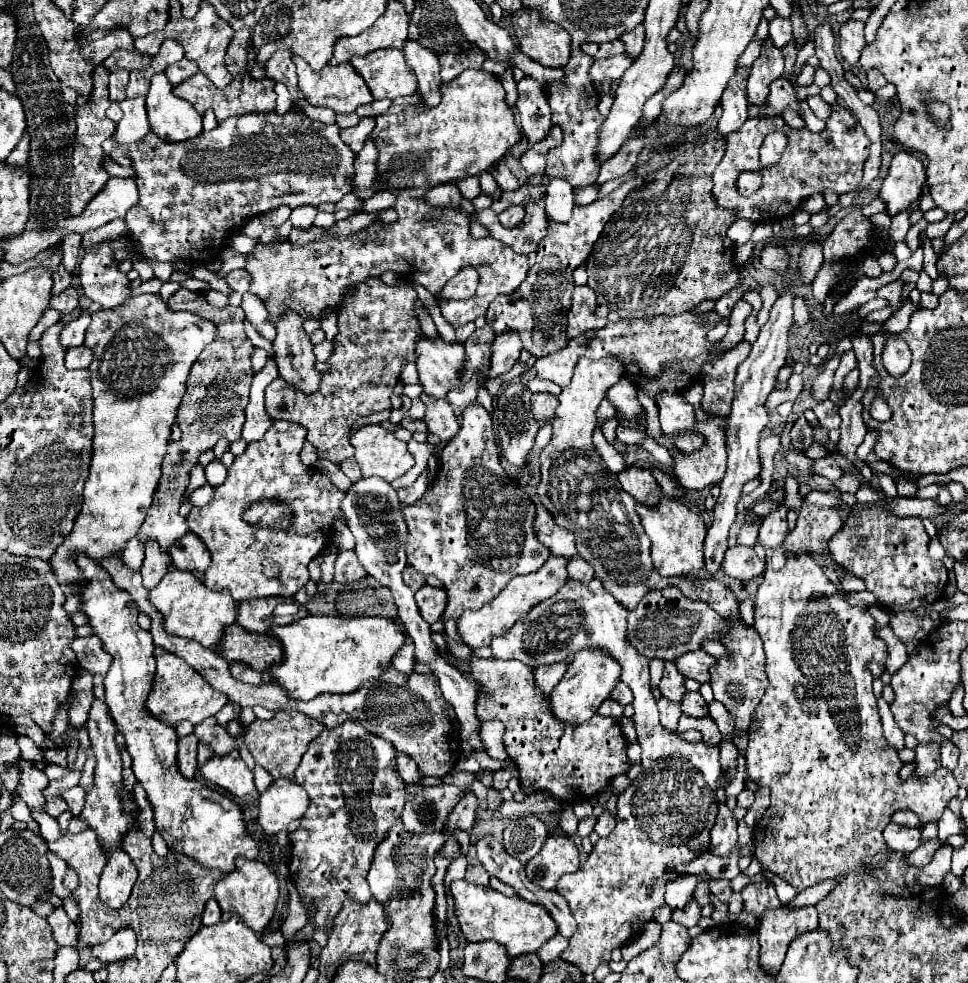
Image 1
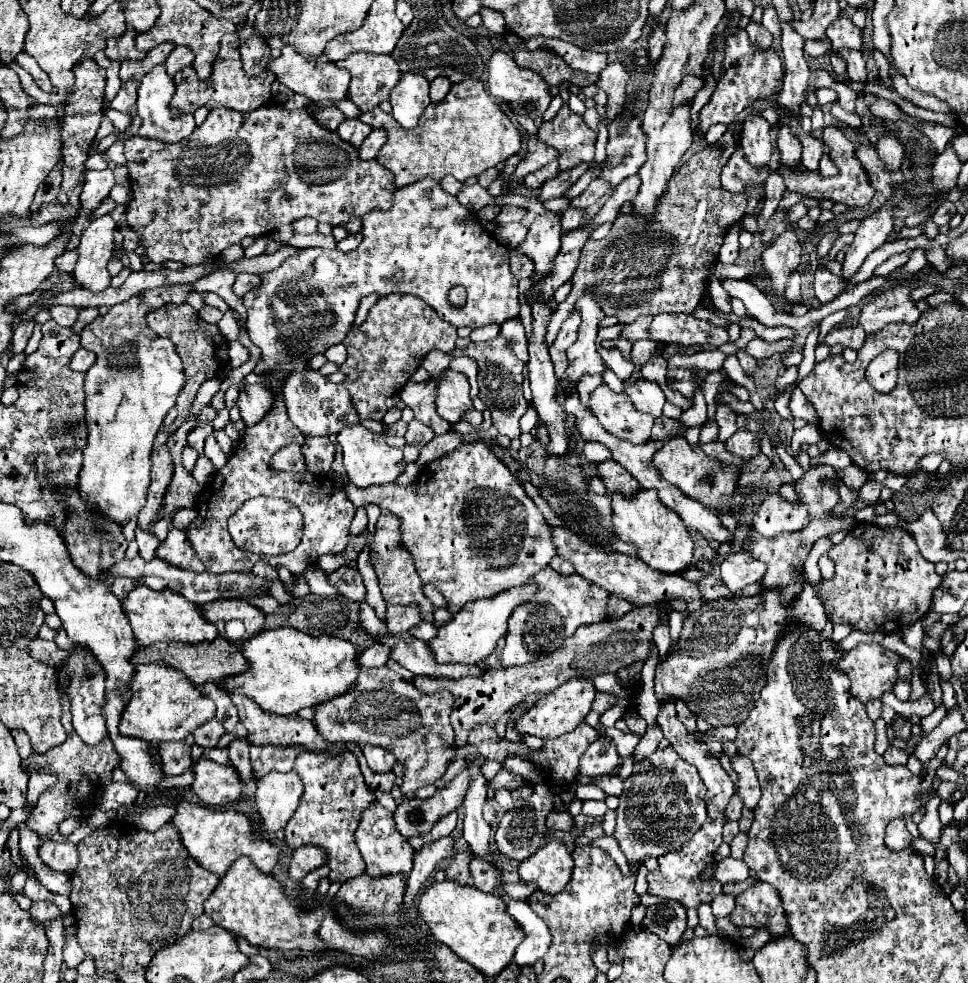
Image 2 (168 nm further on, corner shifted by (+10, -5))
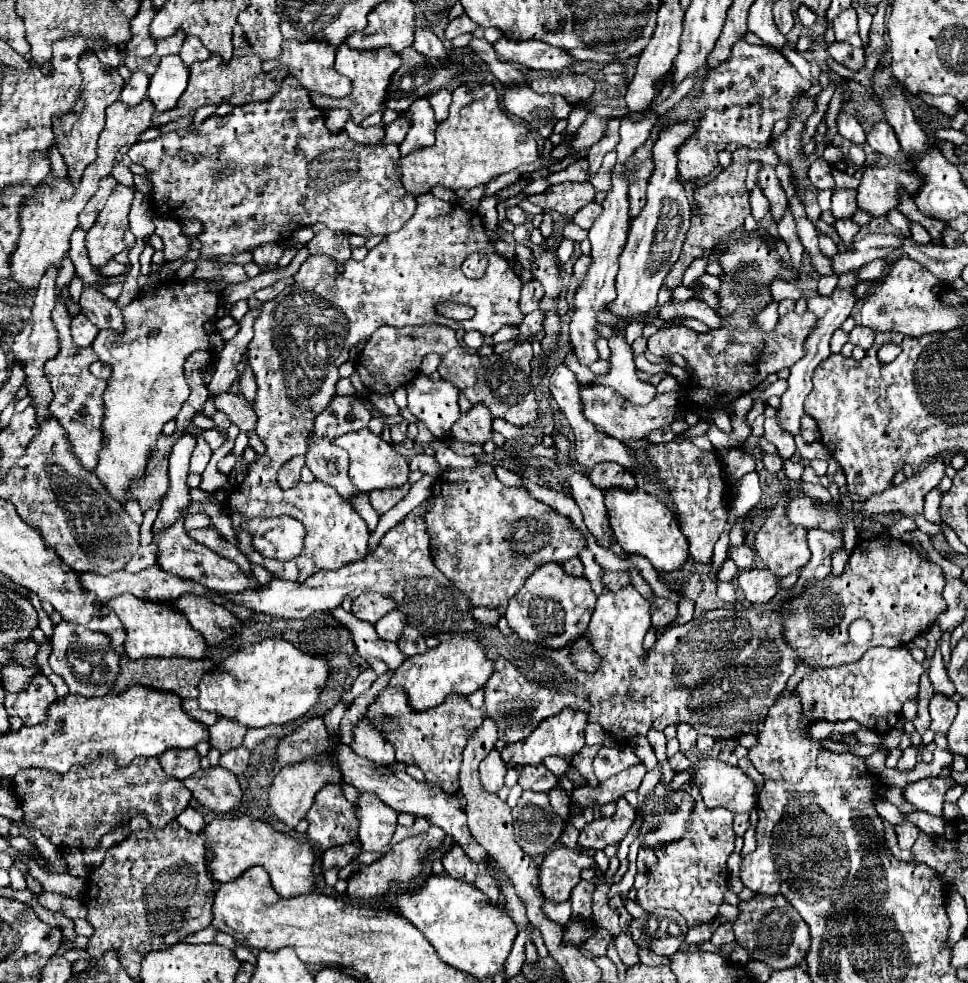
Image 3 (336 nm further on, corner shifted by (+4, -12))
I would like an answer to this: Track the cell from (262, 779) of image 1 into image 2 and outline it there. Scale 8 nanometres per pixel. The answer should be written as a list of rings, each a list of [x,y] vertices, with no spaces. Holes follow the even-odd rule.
[[[231,741],[229,743],[229,757],[233,761],[233,767],[237,769],[239,777],[243,783],[251,783],[253,781],[253,771],[251,771],[251,765],[249,765],[249,745],[247,741]]]

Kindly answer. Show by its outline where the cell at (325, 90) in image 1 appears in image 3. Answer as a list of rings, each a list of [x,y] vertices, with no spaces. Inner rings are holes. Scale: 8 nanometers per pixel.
[[[285,40],[281,44],[281,56],[279,62],[287,68],[289,74],[293,74],[301,86],[305,86],[311,92],[321,92],[327,96],[343,98],[351,92],[351,80],[347,76],[341,76],[333,62],[335,62],[335,48],[327,46],[327,42],[311,40],[311,42],[299,42],[299,40]]]

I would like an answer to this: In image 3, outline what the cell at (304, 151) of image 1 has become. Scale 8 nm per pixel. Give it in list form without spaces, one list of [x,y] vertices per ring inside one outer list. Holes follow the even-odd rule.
[[[287,74],[281,82],[281,90],[271,96],[269,100],[265,102],[249,102],[249,104],[243,104],[243,106],[237,106],[231,114],[227,116],[211,116],[207,120],[203,120],[203,124],[199,128],[193,128],[193,130],[179,130],[179,132],[169,132],[169,134],[163,134],[151,142],[137,142],[135,146],[131,146],[131,150],[127,152],[129,158],[141,166],[145,166],[151,174],[147,176],[151,182],[153,182],[153,194],[151,194],[151,200],[155,202],[153,208],[157,210],[157,214],[163,214],[163,216],[171,216],[175,220],[187,220],[187,218],[197,218],[203,222],[205,226],[205,232],[199,234],[199,242],[203,244],[201,248],[201,258],[197,260],[197,270],[195,270],[195,278],[199,280],[219,280],[227,286],[231,284],[239,284],[243,280],[247,280],[247,274],[243,270],[243,266],[237,266],[237,264],[219,264],[215,258],[221,256],[221,254],[239,254],[239,252],[245,252],[249,248],[255,248],[259,244],[265,244],[265,242],[285,242],[291,238],[291,234],[297,230],[297,228],[303,228],[303,226],[313,226],[317,222],[325,224],[327,228],[331,230],[347,230],[351,234],[359,234],[359,236],[365,236],[365,238],[371,238],[371,236],[387,236],[395,230],[399,230],[403,226],[403,222],[407,222],[413,212],[415,212],[415,196],[411,192],[407,192],[401,184],[401,172],[399,172],[399,146],[397,144],[359,144],[355,140],[349,138],[349,134],[345,130],[341,132],[331,132],[327,126],[325,126],[325,120],[323,120],[323,112],[319,108],[315,108],[311,102],[309,102],[309,92],[299,86],[299,82],[295,82],[295,78],[291,74]]]

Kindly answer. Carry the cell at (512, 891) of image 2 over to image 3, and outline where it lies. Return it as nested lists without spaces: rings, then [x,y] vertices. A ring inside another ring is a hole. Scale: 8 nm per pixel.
[[[545,900],[543,902],[543,910],[545,910],[549,920],[553,920],[553,922],[557,922],[561,926],[565,926],[569,922],[569,918],[571,918],[571,902],[569,900],[567,902],[559,902],[559,904],[555,904],[551,900]]]

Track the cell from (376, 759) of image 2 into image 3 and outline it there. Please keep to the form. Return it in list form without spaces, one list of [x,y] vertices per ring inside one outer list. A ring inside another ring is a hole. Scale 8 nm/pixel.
[[[361,714],[359,722],[353,728],[351,750],[363,758],[379,762],[381,766],[389,766],[395,762],[393,746],[383,738],[383,732],[367,718],[367,714]]]

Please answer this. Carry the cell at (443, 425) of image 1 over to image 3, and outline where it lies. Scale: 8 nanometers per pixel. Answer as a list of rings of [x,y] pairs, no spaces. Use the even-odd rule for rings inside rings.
[[[419,374],[419,378],[413,378],[411,384],[407,386],[407,408],[411,410],[413,416],[417,416],[425,426],[433,432],[435,438],[445,438],[459,418],[459,388],[455,388],[447,380],[431,380],[425,374]]]

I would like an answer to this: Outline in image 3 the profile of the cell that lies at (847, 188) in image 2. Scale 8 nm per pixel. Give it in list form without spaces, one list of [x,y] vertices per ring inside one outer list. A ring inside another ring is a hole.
[[[879,166],[879,170],[865,170],[859,186],[859,208],[871,216],[885,216],[891,208],[899,206],[903,192],[915,196],[923,178],[915,172],[905,172],[899,166]]]

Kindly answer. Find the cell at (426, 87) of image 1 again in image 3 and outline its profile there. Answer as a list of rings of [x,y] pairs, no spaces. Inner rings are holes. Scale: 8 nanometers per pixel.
[[[419,98],[419,102],[413,102],[407,114],[411,114],[411,130],[407,132],[405,140],[399,146],[401,156],[431,146],[431,142],[435,142],[435,130],[437,130],[433,108],[427,98]]]

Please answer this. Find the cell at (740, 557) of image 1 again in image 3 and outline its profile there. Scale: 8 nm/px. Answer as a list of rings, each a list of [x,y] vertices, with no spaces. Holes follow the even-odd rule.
[[[769,570],[739,572],[737,582],[749,604],[767,604],[779,592],[779,580]]]

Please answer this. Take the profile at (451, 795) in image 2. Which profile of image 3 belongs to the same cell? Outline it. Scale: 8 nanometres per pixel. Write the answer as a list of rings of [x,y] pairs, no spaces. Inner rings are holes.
[[[491,750],[491,754],[479,764],[479,774],[481,774],[481,782],[485,786],[487,792],[497,792],[503,788],[503,778],[505,778],[507,768],[503,766],[503,760],[499,756],[497,750]]]

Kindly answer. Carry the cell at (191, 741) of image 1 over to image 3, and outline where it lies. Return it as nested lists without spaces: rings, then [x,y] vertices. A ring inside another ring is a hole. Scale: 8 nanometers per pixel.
[[[171,748],[159,756],[159,764],[169,776],[177,780],[185,780],[199,770],[199,756],[195,748],[187,748],[187,750]]]

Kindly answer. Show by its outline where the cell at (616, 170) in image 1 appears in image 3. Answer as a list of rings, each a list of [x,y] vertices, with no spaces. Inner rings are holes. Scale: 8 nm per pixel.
[[[591,202],[591,206],[585,206],[583,210],[579,210],[579,214],[575,214],[573,222],[575,222],[577,226],[581,226],[583,230],[589,230],[589,228],[593,226],[595,218],[599,216],[599,212],[601,212],[601,204]]]

